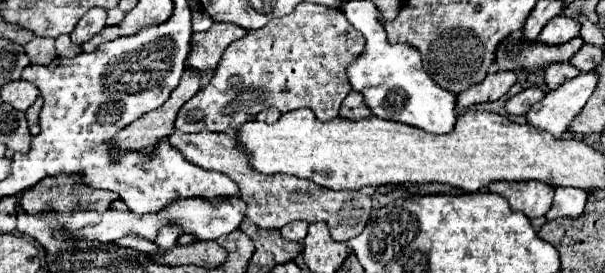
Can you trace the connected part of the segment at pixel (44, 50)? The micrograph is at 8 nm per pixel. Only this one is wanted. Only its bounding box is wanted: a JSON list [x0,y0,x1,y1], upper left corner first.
[24,38,56,64]

